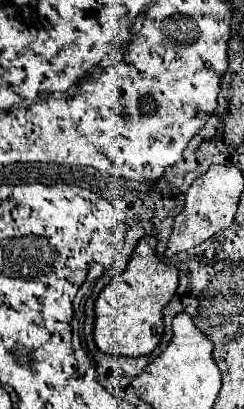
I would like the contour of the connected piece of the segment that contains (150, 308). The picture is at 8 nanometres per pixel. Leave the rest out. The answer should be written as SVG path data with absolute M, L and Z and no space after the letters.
M144 236L132 252L126 270L112 280L98 296L94 304L94 340L102 352L114 356L146 356L160 346L164 334L164 306L176 294L178 268L164 264L156 256L158 240Z

